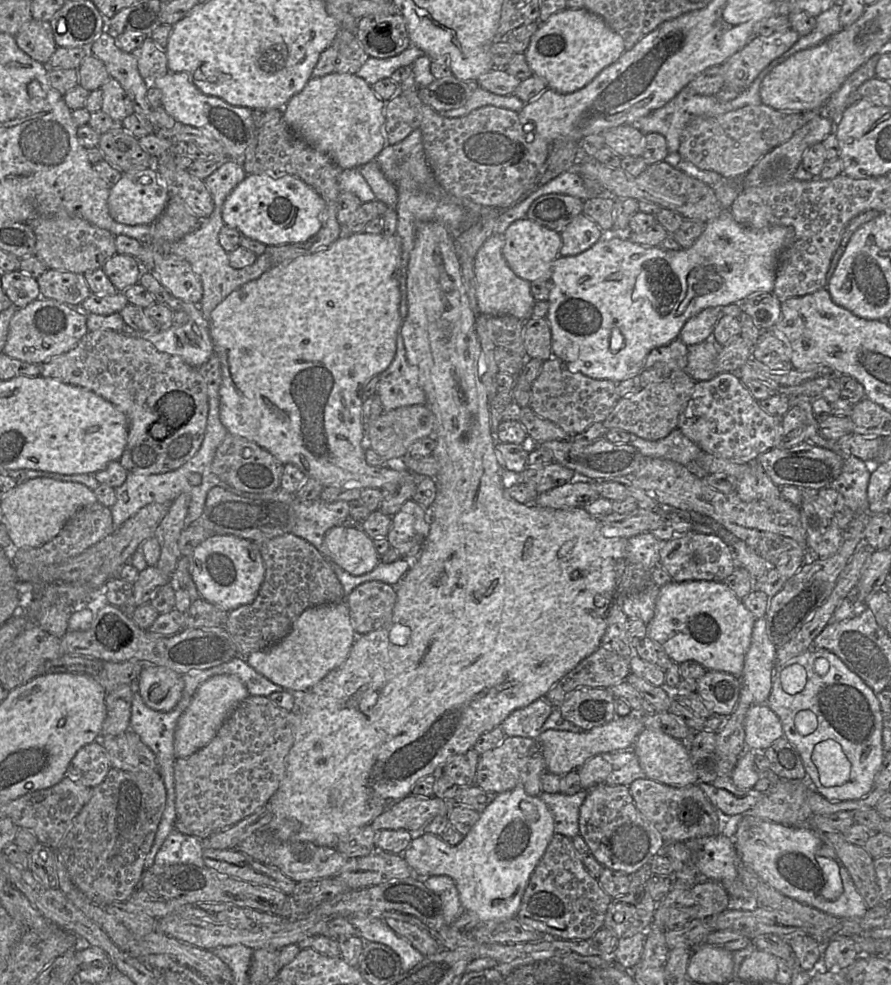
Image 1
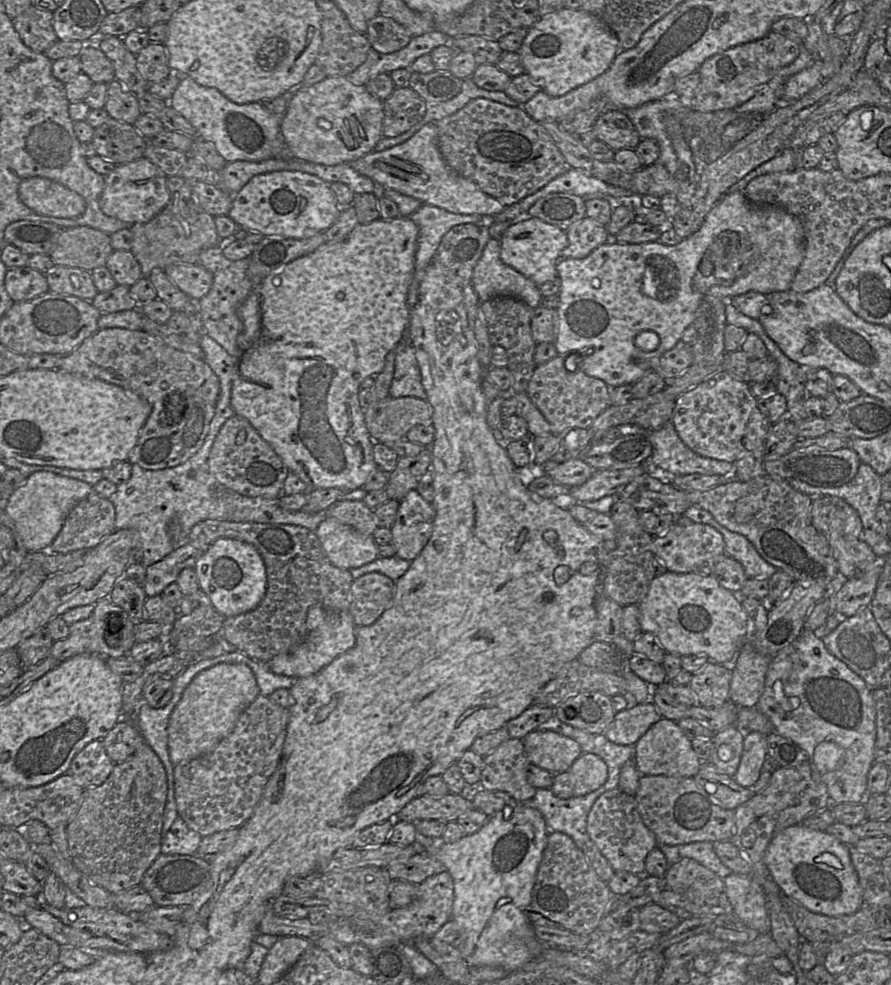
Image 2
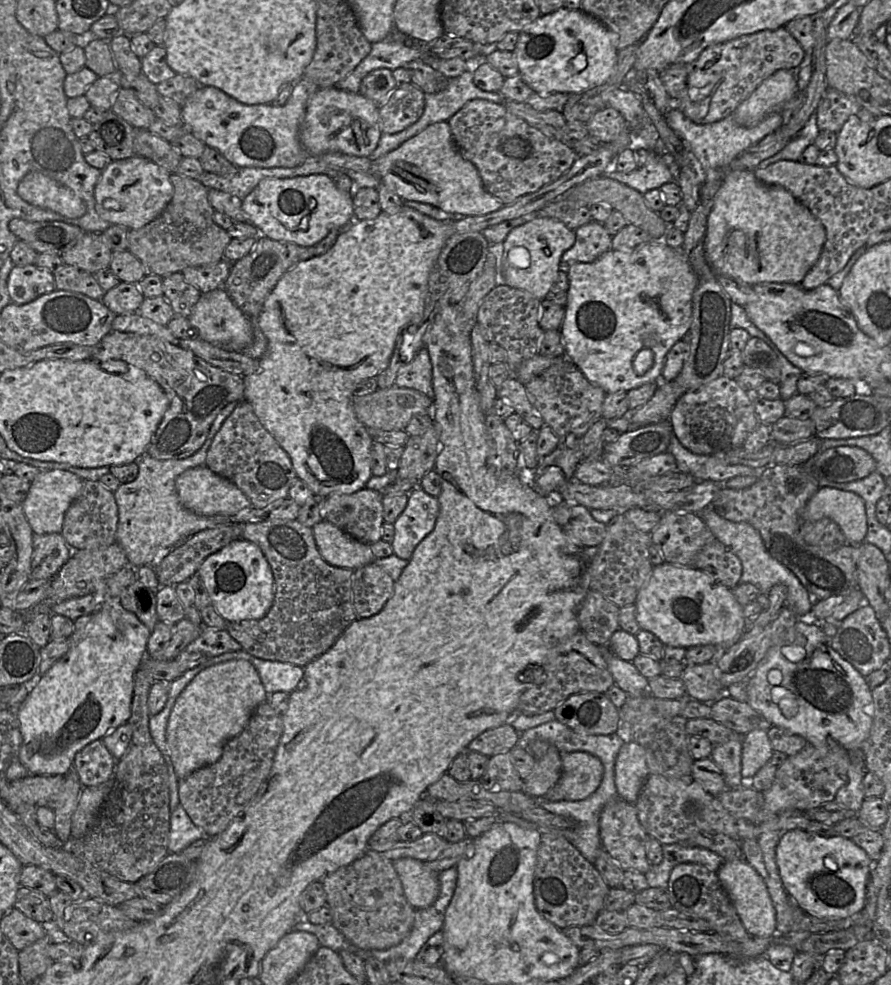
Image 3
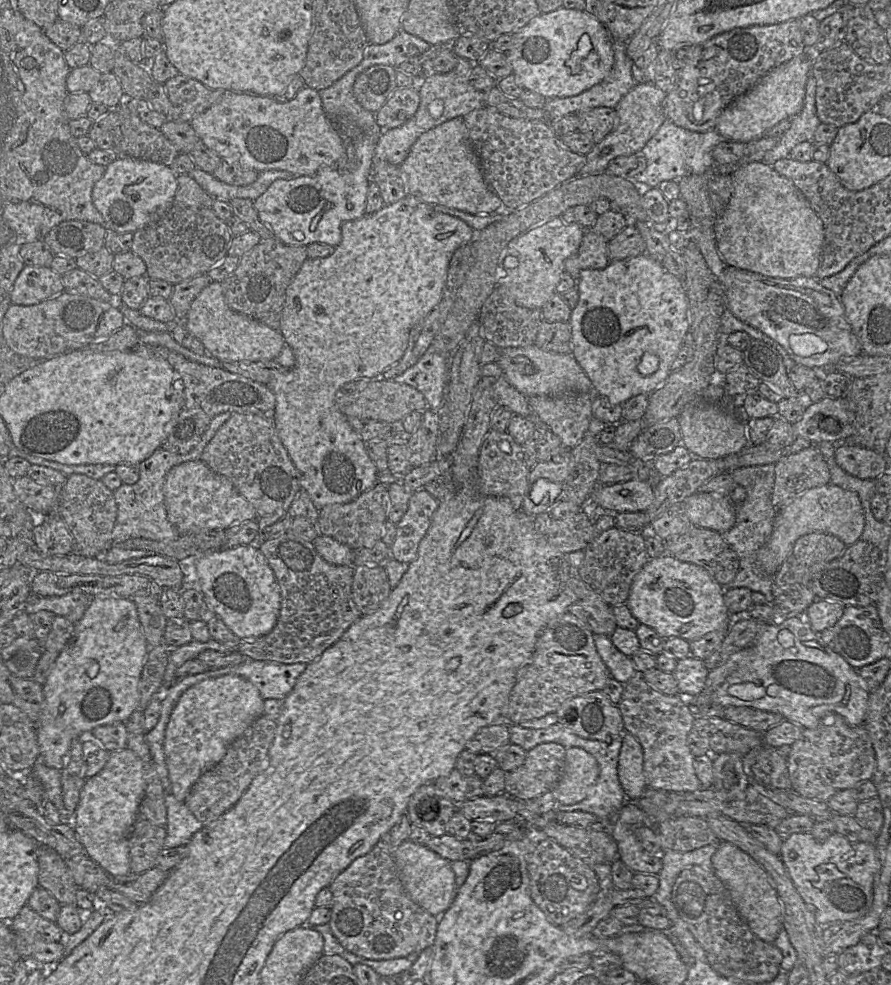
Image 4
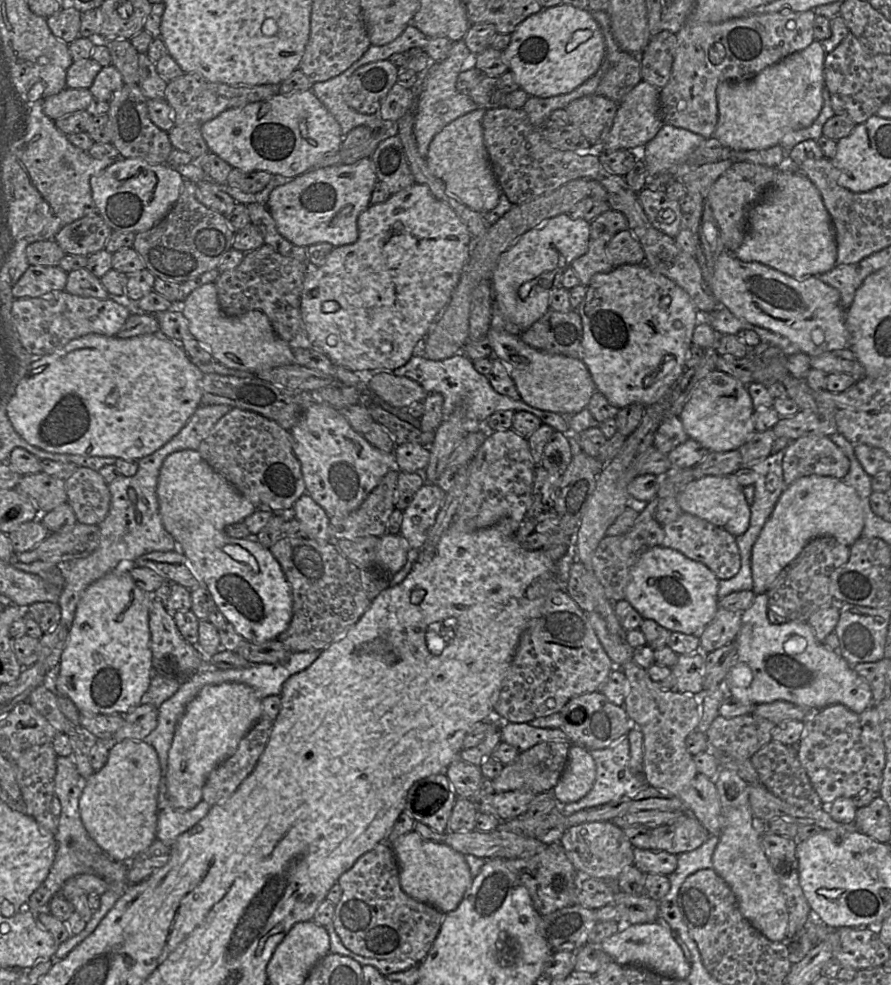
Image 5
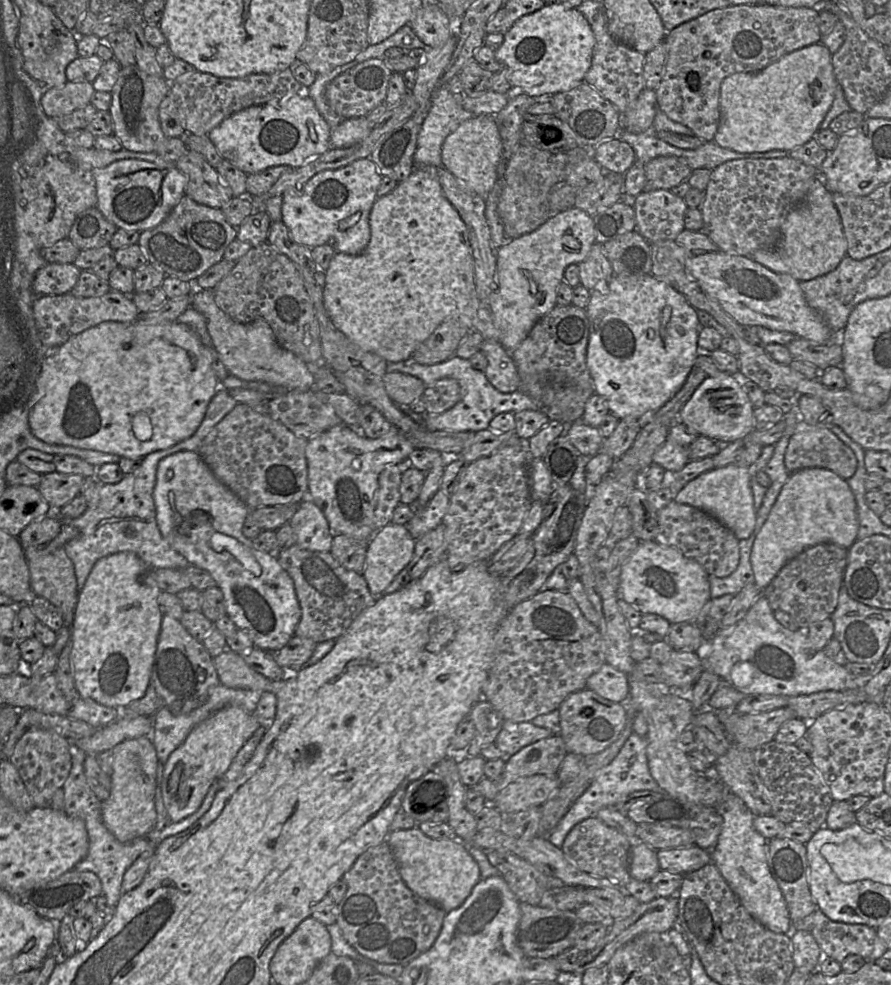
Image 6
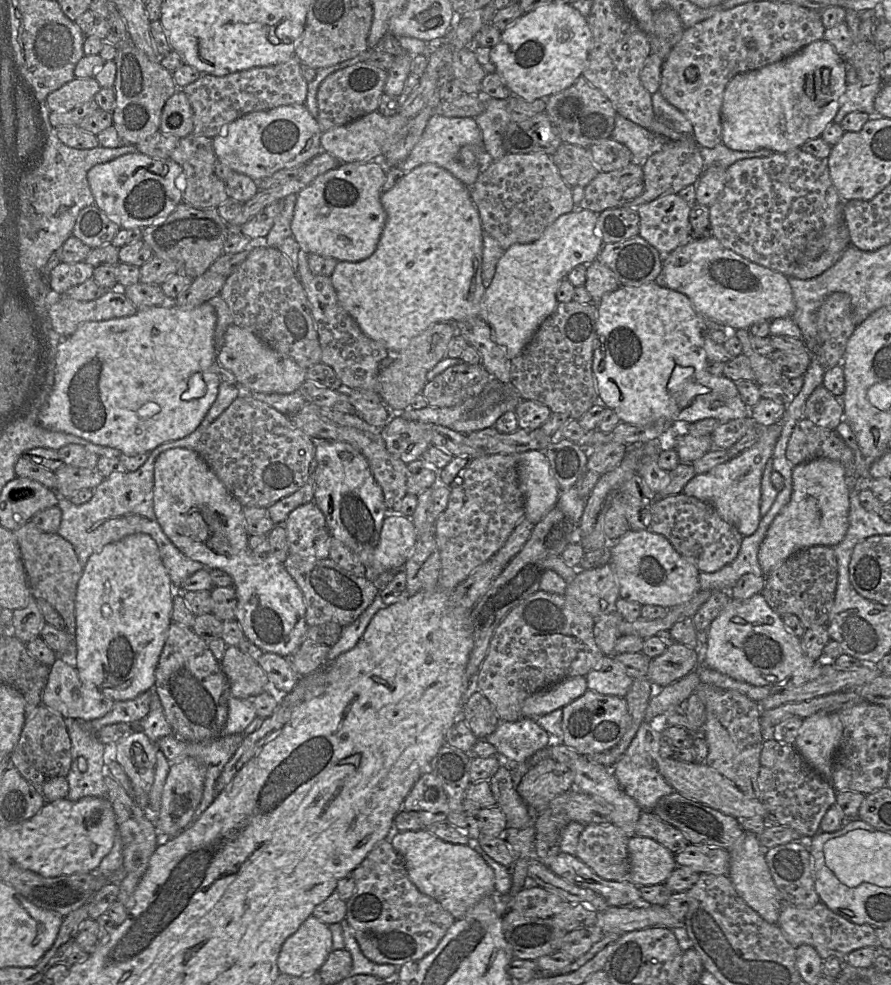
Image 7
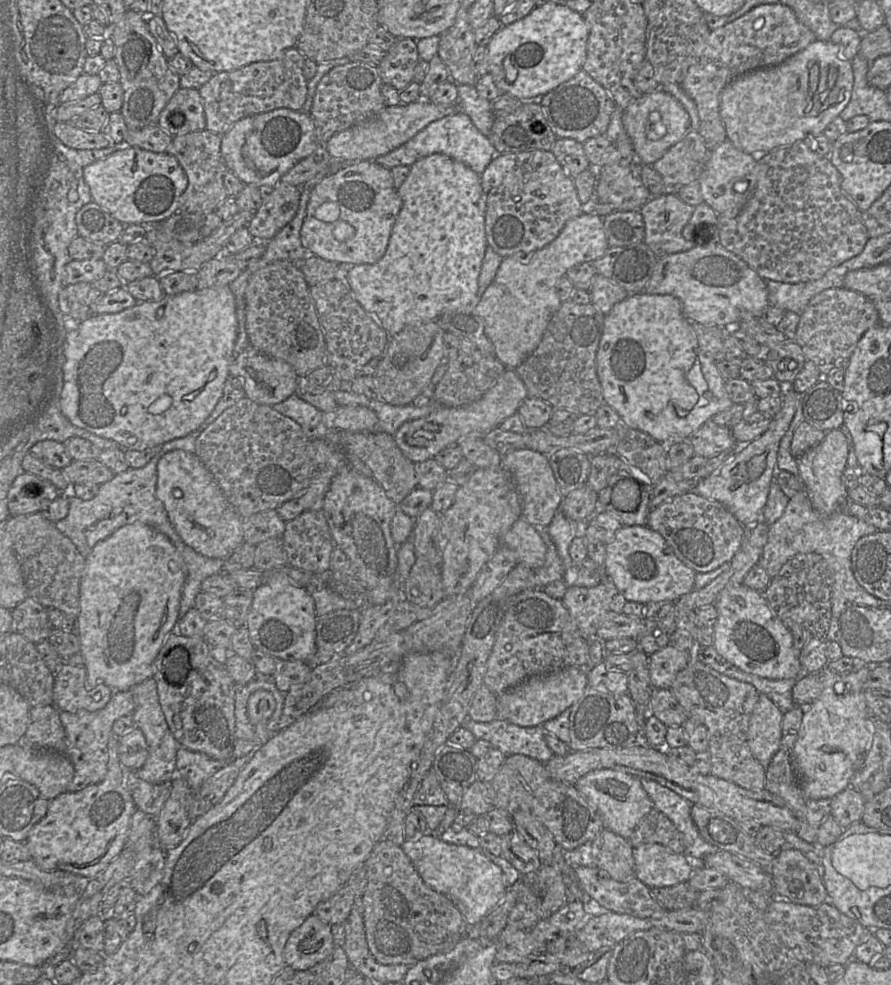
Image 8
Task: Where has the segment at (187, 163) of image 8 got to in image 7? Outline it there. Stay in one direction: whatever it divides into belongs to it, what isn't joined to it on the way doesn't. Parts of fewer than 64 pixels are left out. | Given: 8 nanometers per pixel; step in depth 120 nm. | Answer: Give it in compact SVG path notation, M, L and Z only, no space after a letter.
M191 133L179 140L169 158L179 164L184 171L185 182L182 202L197 209L207 209L217 208L229 198L225 182L215 174L217 157L211 138Z

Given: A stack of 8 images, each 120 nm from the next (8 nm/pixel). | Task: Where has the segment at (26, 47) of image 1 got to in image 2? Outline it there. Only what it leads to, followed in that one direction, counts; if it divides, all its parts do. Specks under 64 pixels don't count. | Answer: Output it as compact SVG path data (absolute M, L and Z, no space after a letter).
M31 5L13 19L23 43L37 53L44 53L58 40L53 28L53 12Z

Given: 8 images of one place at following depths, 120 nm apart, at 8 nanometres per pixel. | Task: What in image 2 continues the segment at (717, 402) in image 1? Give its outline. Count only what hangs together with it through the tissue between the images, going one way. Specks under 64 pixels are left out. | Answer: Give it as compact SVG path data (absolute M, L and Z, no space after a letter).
M721 371L681 394L675 403L671 422L683 441L698 455L735 464L747 451L764 445L772 426L757 406L750 384Z

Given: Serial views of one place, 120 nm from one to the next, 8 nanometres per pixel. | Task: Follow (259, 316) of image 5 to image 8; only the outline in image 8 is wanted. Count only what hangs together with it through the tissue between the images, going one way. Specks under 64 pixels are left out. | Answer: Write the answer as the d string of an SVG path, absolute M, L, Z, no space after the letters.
M248 346L240 352L229 366L230 375L243 379L246 397L255 403L273 406L295 393L298 375L286 362L270 358L256 348Z

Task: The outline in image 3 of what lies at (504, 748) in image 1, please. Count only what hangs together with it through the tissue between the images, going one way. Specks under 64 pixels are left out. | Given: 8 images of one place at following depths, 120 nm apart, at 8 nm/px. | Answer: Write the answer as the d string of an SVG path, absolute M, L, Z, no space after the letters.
M509 752L489 757L480 782L490 792L520 792L524 784L524 780L519 776L511 762Z

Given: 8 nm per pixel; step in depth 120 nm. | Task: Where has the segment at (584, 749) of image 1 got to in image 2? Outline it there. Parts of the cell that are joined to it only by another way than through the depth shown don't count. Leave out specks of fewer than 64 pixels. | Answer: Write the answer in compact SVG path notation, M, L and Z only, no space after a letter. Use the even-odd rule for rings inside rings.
M629 701L626 709L615 714L613 722L604 735L615 744L634 746L639 738L661 718L653 702L639 704ZM532 731L522 742L528 761L553 774L568 771L582 755L575 740L553 731Z

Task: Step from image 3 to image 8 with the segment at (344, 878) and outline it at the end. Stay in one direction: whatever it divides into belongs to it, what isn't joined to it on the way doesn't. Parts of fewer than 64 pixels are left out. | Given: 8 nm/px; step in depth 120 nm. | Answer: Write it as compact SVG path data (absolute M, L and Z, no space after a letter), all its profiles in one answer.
M383 837L365 860L364 867L367 885L361 896L363 920L368 947L377 962L412 966L433 955L452 950L466 936L468 925L459 909L447 896L426 885L400 846Z

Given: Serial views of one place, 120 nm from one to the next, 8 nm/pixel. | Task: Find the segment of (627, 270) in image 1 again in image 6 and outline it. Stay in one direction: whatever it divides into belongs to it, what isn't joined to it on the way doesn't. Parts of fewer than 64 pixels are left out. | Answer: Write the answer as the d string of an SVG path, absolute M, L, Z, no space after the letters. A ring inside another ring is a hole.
M818 177L802 202L791 208L781 223L781 238L772 249L759 249L750 256L754 261L777 273L786 273L807 281L833 271L847 253L847 240L832 192ZM652 274L614 275L607 283L591 291L585 311L589 321L587 368L595 393L606 401L613 415L618 419L645 419L681 389L701 351L697 344L701 328L697 311L683 294Z

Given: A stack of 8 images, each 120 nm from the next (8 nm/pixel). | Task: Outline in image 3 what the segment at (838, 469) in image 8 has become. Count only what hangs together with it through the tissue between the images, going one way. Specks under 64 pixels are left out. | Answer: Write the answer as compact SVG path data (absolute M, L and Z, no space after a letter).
M828 486L819 487L801 511L804 521L817 521L829 518L843 532L850 544L864 542L867 532L865 503L854 492Z

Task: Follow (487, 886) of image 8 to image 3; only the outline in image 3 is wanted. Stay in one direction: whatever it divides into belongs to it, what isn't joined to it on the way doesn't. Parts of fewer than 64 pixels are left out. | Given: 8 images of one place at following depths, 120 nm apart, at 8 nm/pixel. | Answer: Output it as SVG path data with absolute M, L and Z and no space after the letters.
M400 858L392 861L401 881L405 897L414 909L432 905L439 895L438 873L429 869L424 861Z

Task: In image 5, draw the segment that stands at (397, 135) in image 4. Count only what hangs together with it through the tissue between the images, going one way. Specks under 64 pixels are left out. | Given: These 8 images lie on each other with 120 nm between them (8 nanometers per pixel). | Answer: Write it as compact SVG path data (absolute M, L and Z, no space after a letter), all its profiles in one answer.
M461 39L453 42L446 59L430 63L423 74L418 74L421 76L421 93L416 102L413 132L418 152L423 158L426 157L429 145L437 133L458 117L479 108L467 92L460 92L456 89L459 73L472 67L476 67L476 54L471 53L464 40Z

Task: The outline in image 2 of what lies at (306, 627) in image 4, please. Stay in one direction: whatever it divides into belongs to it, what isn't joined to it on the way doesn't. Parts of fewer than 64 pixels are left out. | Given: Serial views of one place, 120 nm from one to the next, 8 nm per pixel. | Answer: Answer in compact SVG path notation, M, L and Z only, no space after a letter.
M207 519L193 526L188 541L211 545L219 538L233 538L254 545L259 551L267 571L267 590L259 605L251 611L227 617L224 620L222 634L229 643L237 648L236 651L253 659L267 662L278 654L293 651L304 641L307 633L307 612L311 606L322 606L331 611L349 609L349 592L354 579L348 569L338 568L330 562L315 532L290 524Z

